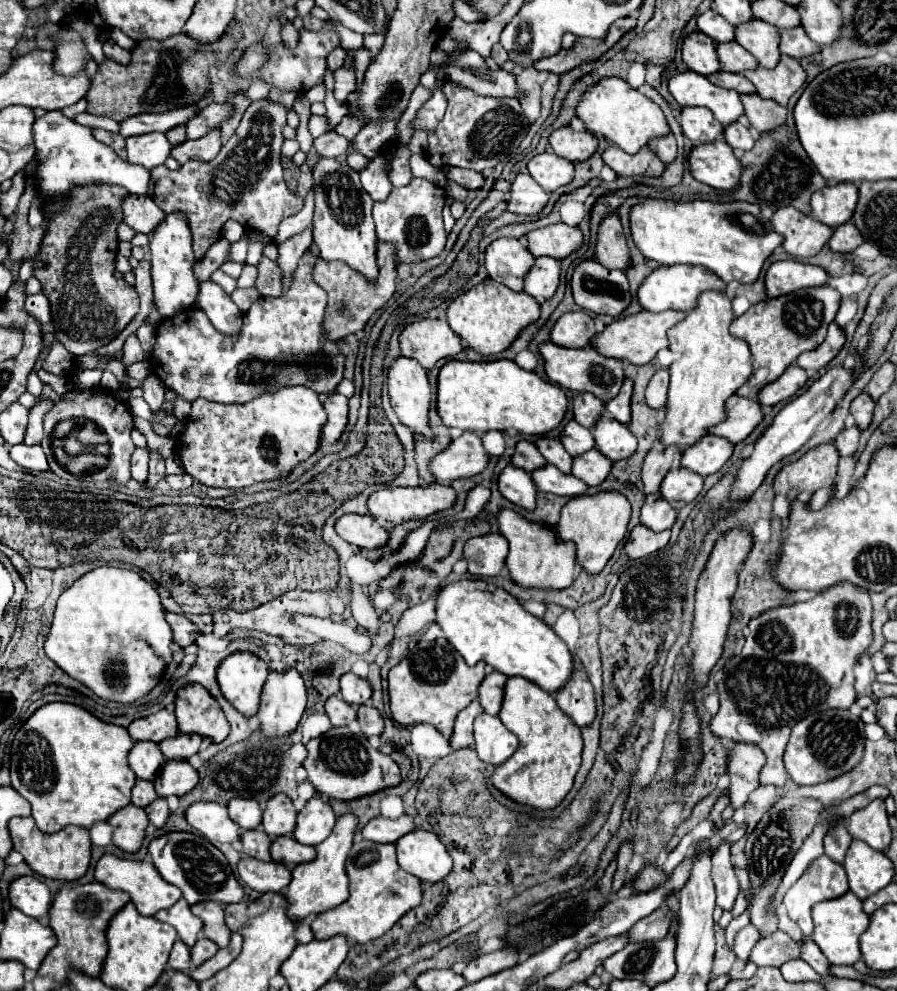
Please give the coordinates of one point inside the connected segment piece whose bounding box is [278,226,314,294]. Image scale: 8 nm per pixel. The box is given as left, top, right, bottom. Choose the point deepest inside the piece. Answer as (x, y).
(293, 248)

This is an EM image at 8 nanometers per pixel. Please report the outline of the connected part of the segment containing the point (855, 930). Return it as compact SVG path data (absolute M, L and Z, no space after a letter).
M846 892L840 898L818 902L812 908L812 918L814 918L814 932L810 934L810 940L818 944L822 954L830 960L830 964L848 964L852 966L854 962L860 960L860 948L858 948L858 938L862 932L866 932L870 918L862 910L862 900L854 896L852 892Z

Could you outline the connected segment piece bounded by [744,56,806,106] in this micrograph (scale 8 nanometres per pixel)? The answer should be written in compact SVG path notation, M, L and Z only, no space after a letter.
M782 56L774 70L756 68L754 72L744 72L744 76L756 86L758 96L786 106L790 96L806 82L806 72L798 60Z

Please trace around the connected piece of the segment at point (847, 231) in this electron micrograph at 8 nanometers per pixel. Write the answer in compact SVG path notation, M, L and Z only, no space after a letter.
M848 222L848 224L842 224L838 228L834 228L834 234L828 242L828 246L834 250L834 252L842 252L842 254L848 254L848 252L854 252L860 244L864 242L862 234L858 232L858 228Z

